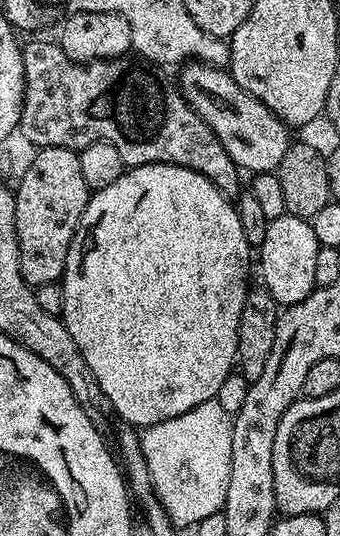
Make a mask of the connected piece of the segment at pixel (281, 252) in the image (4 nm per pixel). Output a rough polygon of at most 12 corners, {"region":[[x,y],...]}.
{"region":[[304,217],[266,224],[260,284],[278,306],[317,288],[321,250]]}

